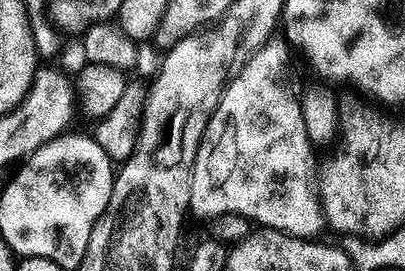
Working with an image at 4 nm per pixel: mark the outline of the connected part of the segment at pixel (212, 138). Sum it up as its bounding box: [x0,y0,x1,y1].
[189,35,327,239]

